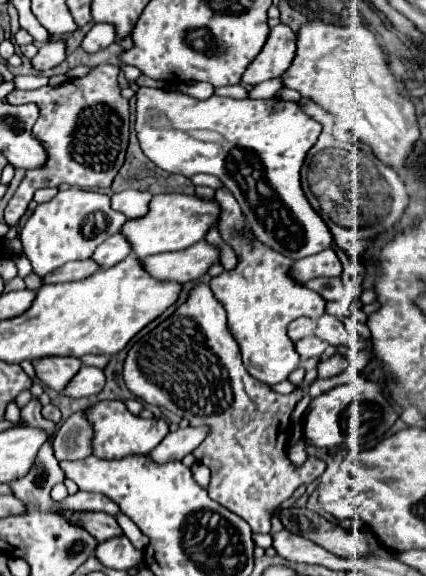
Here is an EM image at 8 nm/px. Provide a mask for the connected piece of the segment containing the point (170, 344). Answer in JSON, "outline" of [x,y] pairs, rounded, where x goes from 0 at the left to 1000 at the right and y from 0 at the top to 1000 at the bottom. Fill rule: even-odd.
{"outline":[[[465,493],[437,528],[310,597],[291,628],[291,663],[319,691],[394,708],[451,740],[498,736],[488,764],[451,788],[498,819],[493,865],[577,903],[592,924],[634,927],[638,889],[700,844],[723,844],[765,816],[765,802],[742,792],[723,792],[709,809],[681,802],[671,788],[681,719],[714,681],[700,674],[676,688],[648,684],[582,649],[559,594],[535,573],[531,538],[484,493]]]}

